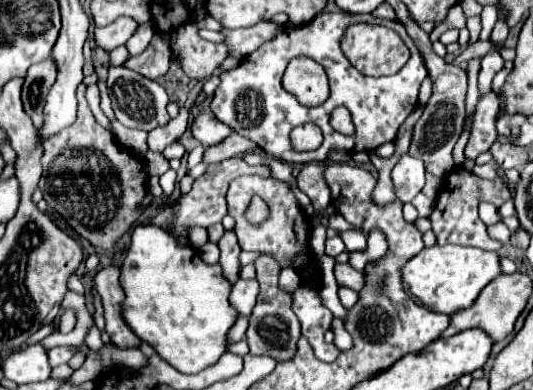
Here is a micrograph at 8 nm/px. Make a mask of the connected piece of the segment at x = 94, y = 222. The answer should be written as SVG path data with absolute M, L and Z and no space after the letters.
M79 84L77 120L63 128L57 138L49 138L43 144L43 176L39 180L39 190L43 192L43 200L57 210L79 236L93 246L113 248L139 218L135 210L147 194L143 186L143 182L147 182L147 168L143 178L143 162L117 146L111 134L95 122L85 100L85 90L87 86Z

